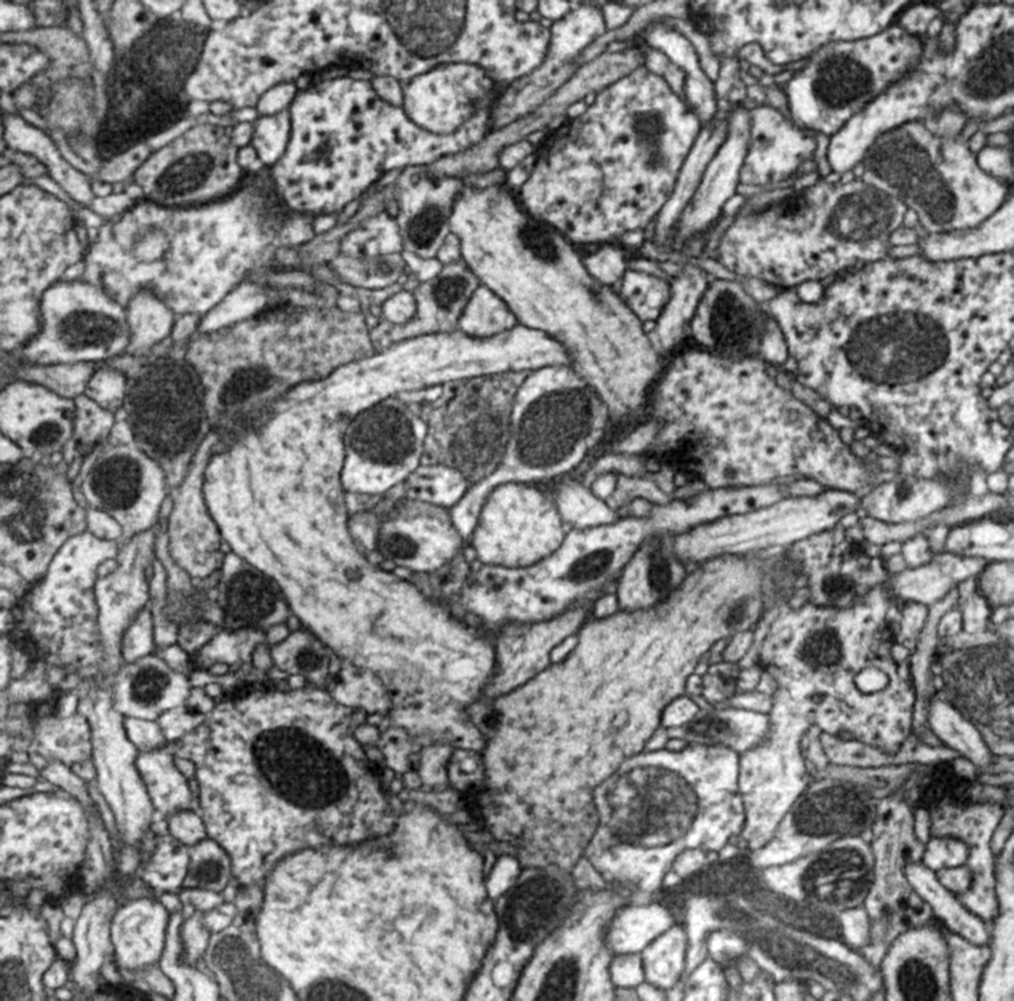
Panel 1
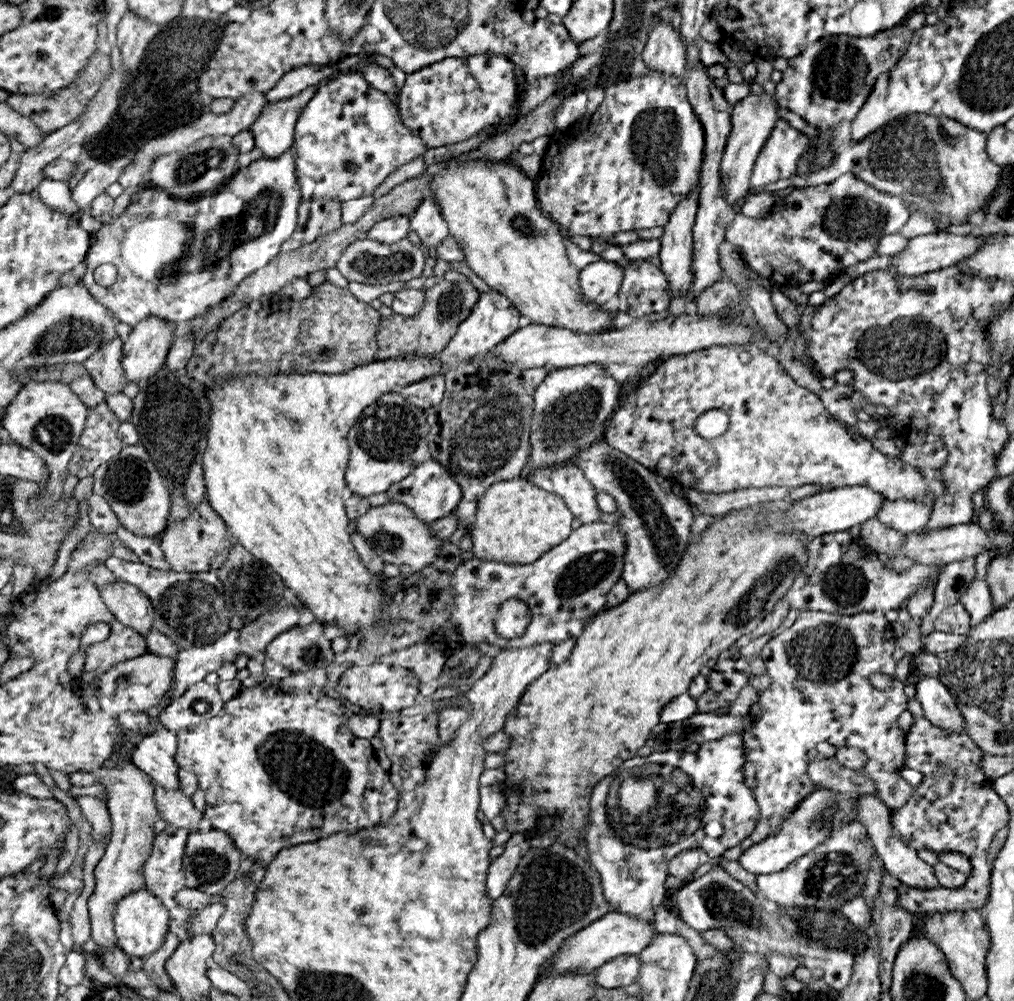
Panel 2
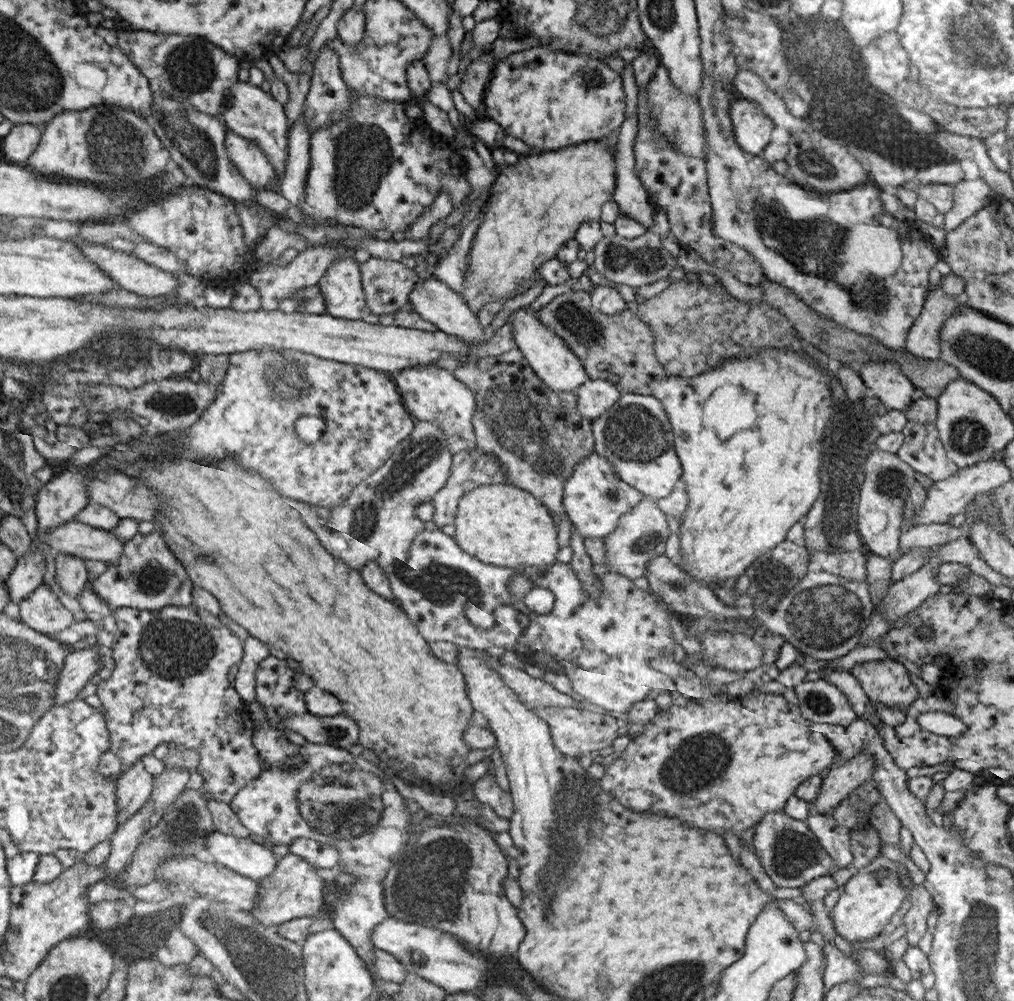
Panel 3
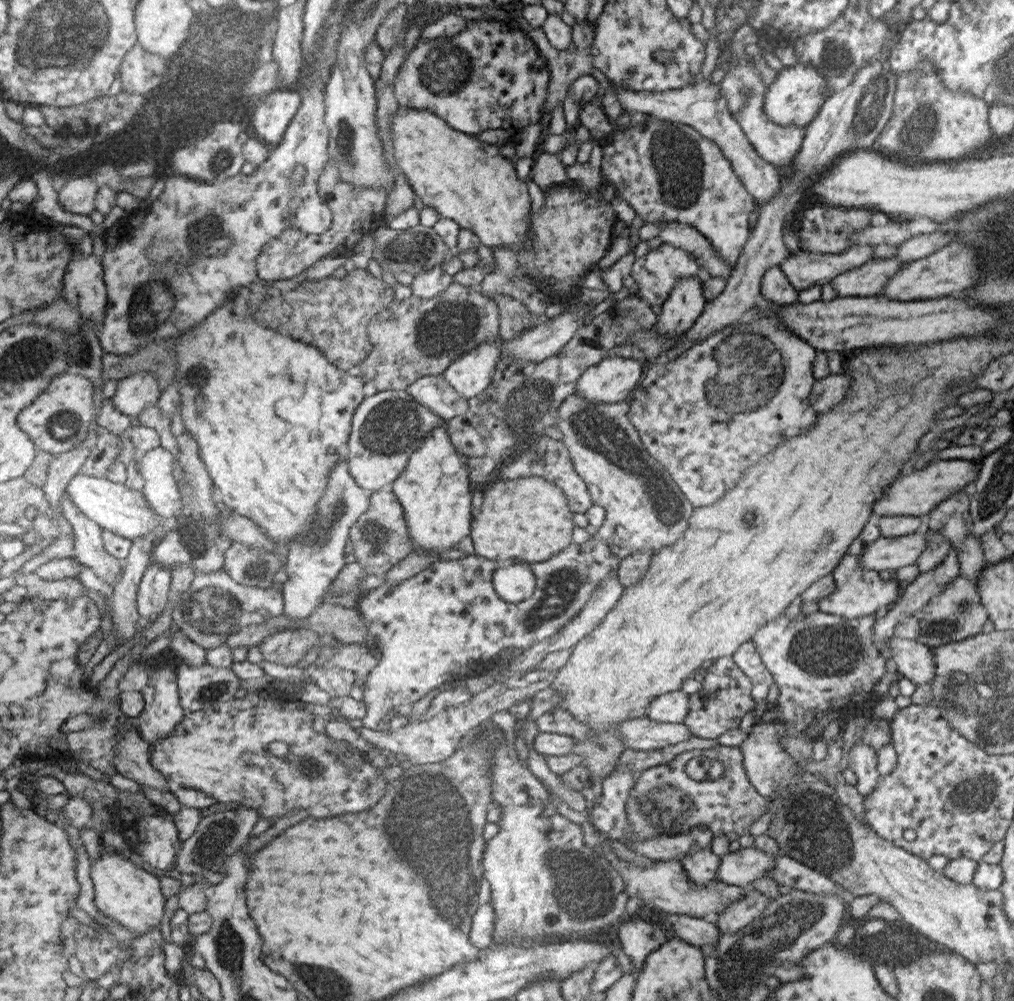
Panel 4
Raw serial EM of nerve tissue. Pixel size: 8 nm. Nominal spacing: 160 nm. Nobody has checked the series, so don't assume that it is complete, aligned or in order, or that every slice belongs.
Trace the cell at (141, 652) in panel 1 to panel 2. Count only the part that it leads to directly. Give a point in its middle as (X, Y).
(133, 609)

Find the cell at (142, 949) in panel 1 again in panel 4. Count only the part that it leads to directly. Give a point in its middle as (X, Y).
(130, 895)

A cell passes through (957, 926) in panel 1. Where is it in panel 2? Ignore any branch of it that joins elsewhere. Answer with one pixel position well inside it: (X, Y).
(904, 862)

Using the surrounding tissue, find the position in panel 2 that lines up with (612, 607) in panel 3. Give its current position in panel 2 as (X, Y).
(414, 602)

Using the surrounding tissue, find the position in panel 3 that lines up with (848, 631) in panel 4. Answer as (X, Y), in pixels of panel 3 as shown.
(152, 626)

